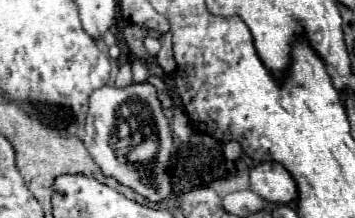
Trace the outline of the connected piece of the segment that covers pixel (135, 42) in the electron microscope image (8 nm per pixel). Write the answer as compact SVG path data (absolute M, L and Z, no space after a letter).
M127 25L123 29L123 39L127 41L129 45L129 51L131 51L131 57L137 57L141 61L147 59L147 51L143 47L143 39L147 35L147 29L141 27L141 25Z

